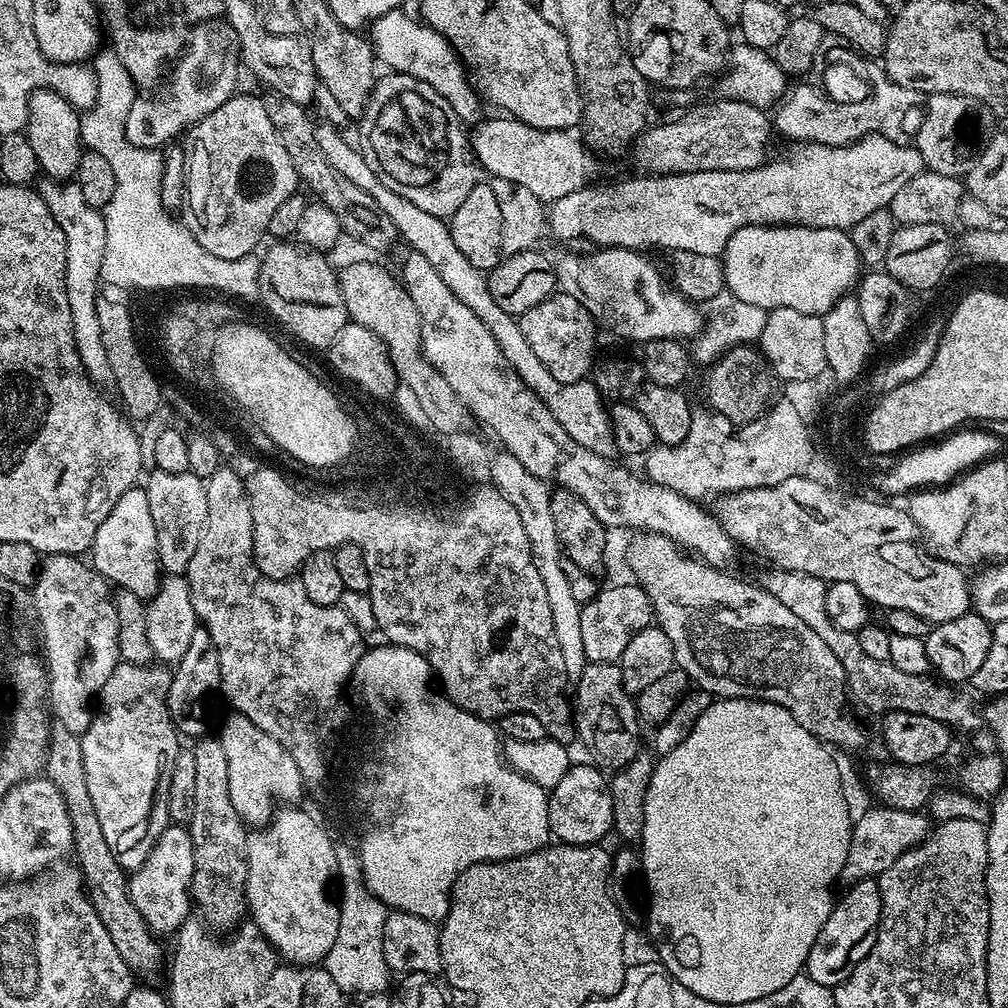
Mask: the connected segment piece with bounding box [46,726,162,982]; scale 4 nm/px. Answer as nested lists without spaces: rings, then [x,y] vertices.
[[[59,726],[51,729],[46,776],[60,791],[60,799],[66,802],[66,810],[72,822],[74,856],[80,859],[78,868],[82,873],[82,883],[92,908],[98,914],[102,926],[106,926],[118,954],[124,959],[129,970],[139,979],[141,976],[144,979],[141,981],[156,982],[152,980],[162,976],[160,946],[154,940],[156,938],[140,911],[130,902],[126,869],[117,862],[114,854],[110,854],[110,846],[106,846],[106,837],[102,834],[98,813],[94,810],[94,802],[90,802],[90,790],[86,787],[86,770],[82,762],[80,737],[70,734],[70,730]]]

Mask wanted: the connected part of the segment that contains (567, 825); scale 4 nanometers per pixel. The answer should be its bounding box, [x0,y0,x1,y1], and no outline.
[546,763,614,844]

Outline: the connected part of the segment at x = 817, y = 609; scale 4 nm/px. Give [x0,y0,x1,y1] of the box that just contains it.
[762,568,981,732]

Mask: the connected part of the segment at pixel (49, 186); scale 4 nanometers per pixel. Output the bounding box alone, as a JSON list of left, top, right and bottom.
[38,178,115,389]

